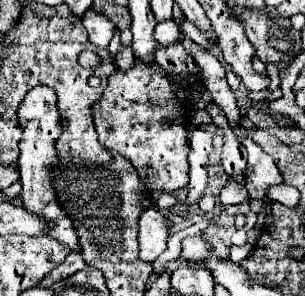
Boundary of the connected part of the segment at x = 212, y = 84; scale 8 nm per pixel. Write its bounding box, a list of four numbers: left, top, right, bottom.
[181,33,239,127]

